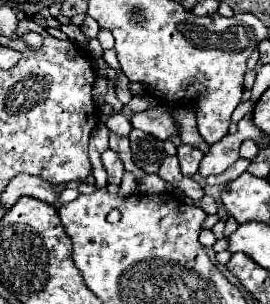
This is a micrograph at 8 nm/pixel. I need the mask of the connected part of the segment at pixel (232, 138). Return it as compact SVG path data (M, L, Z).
M226 135L216 145L210 147L210 153L208 155L204 155L198 173L202 177L224 173L240 157L238 155L238 149L240 149L240 137L238 135Z

